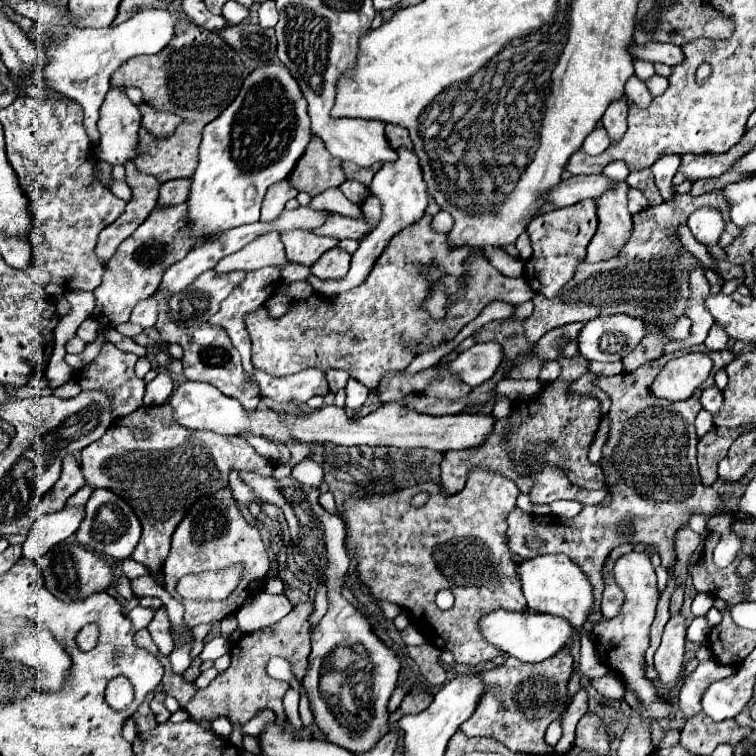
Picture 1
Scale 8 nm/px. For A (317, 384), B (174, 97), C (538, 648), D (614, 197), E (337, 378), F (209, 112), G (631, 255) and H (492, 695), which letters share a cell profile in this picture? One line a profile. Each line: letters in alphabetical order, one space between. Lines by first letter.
A
B F
C
D
E
G
H

